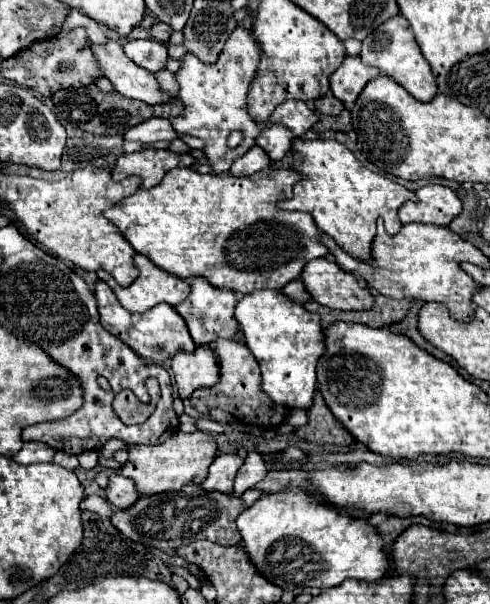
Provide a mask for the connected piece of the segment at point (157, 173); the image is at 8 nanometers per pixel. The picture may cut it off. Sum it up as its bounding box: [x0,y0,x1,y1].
[112,149,194,189]

